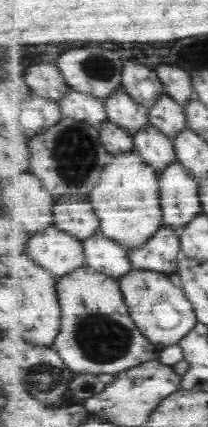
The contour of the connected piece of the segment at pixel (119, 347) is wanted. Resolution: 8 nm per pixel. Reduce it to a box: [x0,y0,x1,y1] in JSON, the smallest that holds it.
[54,264,161,374]

